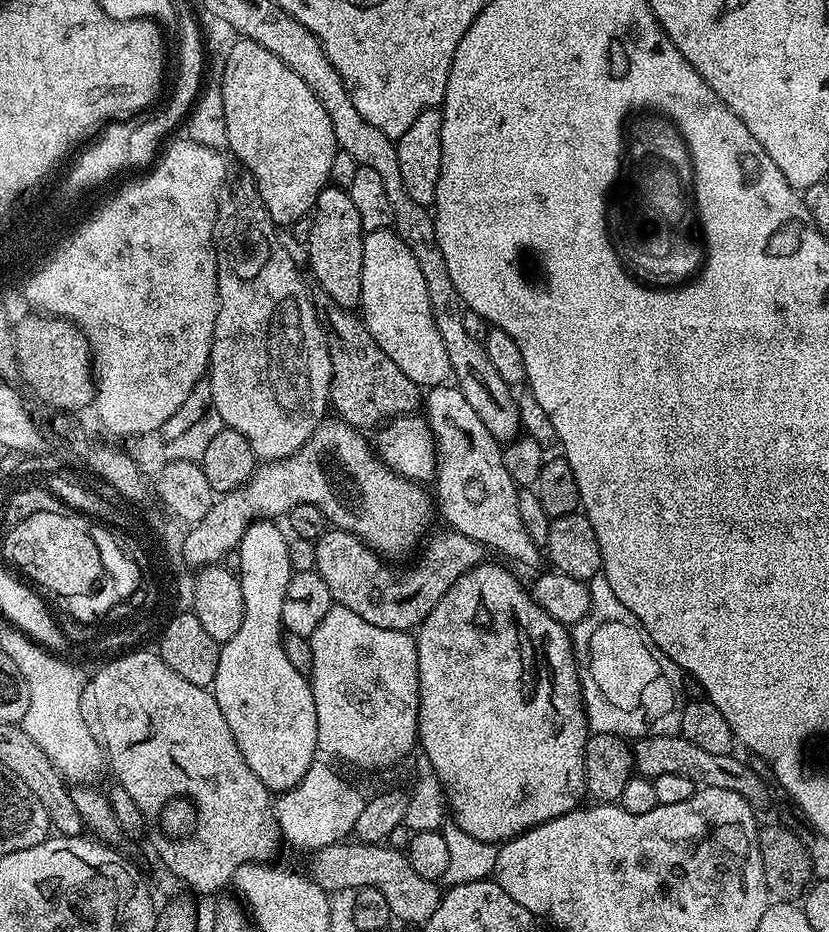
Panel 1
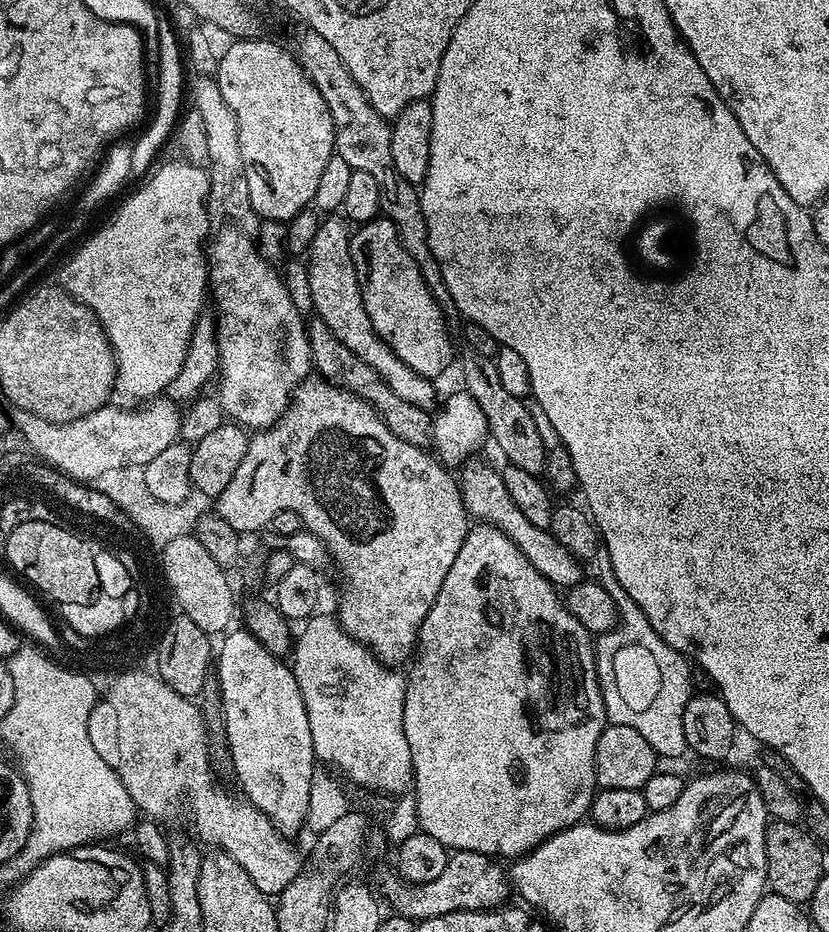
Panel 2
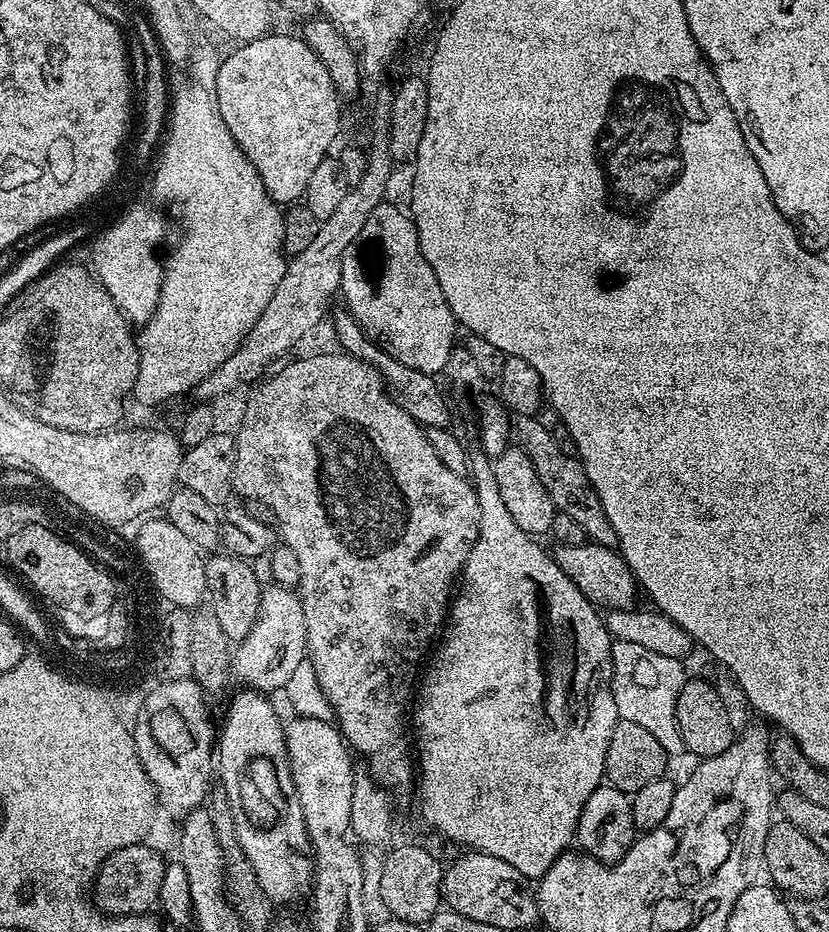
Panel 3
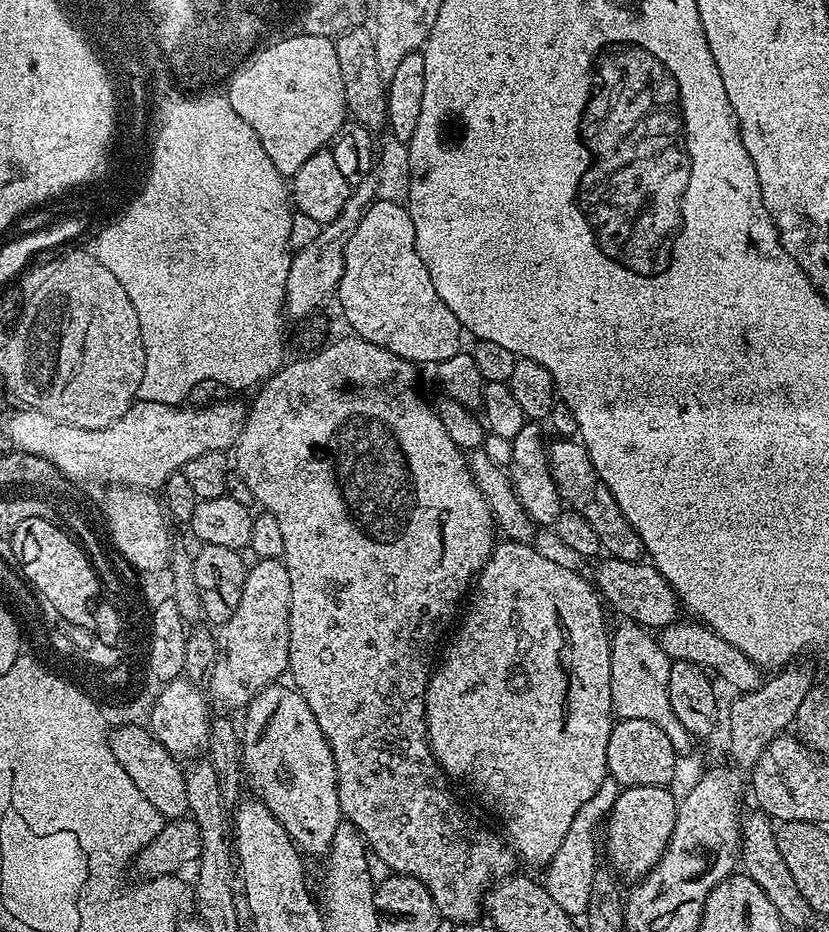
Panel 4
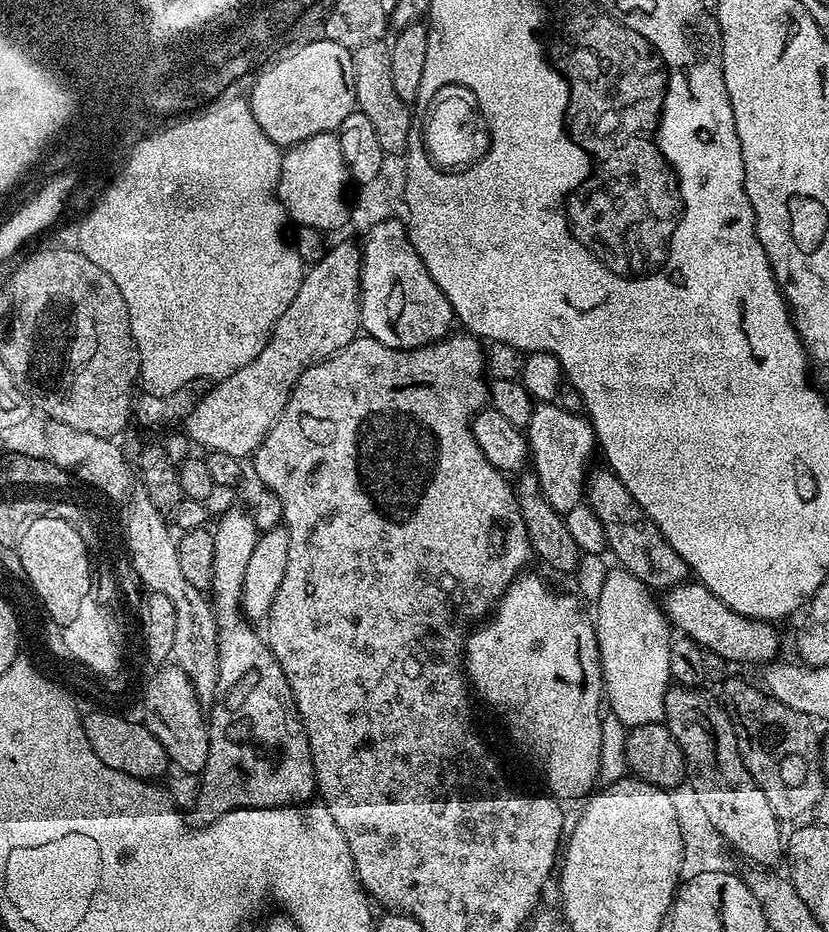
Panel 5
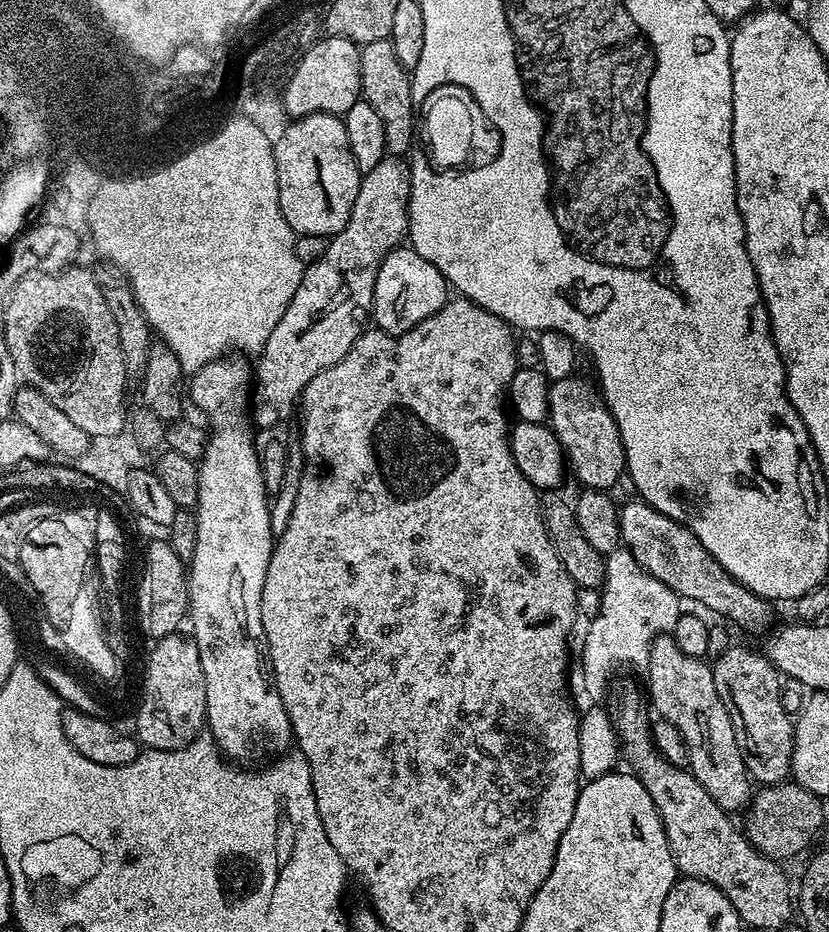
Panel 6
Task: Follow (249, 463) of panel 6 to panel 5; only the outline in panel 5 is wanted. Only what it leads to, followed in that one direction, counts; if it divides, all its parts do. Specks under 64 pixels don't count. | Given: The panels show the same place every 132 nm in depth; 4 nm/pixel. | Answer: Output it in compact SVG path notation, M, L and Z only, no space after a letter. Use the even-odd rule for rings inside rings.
M243 507L232 508L220 521L217 522L216 528L212 532L214 538L214 578L212 579L212 587L210 589L210 601L216 616L217 624L217 652L218 652L218 678L216 692L213 694L213 700L210 705L210 711L207 713L208 722L208 741L210 742L210 750L206 758L206 766L200 780L200 793L196 796L196 805L192 808L192 816L190 812L190 820L193 825L203 826L212 824L215 820L221 820L228 812L234 811L235 808L287 808L289 806L299 806L313 799L316 792L316 775L314 774L314 766L310 758L310 746L308 739L304 733L304 724L300 720L300 715L296 709L294 702L294 694L290 690L290 686L286 682L286 674L282 674L282 666L278 666L278 662L274 658L274 654L269 650L265 637L260 636L251 628L253 626L246 619L241 611L240 599L243 592L243 578L246 573L246 566L249 565L250 554L255 550L255 542L258 535L258 529L251 515Z

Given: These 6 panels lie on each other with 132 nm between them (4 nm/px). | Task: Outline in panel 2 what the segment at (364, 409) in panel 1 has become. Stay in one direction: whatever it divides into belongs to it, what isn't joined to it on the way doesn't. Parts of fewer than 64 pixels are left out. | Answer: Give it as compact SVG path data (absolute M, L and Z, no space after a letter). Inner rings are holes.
M313 315L311 319L307 321L306 327L312 351L313 369L328 383L335 384L346 392L353 392L355 396L361 396L384 419L391 432L398 434L398 438L427 449L432 435L433 417L426 410L418 410L418 406L398 398L398 394L394 394L394 390L390 390L390 386L386 386L386 382L382 382L378 374L370 366L366 366L366 362L362 362L362 358L358 358L358 354L350 354L350 350L346 350L342 342L332 337L331 330L326 326L326 322L322 322L320 316Z

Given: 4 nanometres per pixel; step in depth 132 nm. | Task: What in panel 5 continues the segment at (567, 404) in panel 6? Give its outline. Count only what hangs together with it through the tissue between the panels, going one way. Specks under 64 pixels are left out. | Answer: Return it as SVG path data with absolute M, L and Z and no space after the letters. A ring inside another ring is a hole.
M540 402L530 414L526 429L528 455L531 471L536 473L540 492L554 506L554 510L566 513L582 503L586 496L586 481L593 463L592 455L597 455L596 432L592 421L579 411L559 408L556 402ZM580 415L580 416L579 416ZM589 463L589 464L588 464Z

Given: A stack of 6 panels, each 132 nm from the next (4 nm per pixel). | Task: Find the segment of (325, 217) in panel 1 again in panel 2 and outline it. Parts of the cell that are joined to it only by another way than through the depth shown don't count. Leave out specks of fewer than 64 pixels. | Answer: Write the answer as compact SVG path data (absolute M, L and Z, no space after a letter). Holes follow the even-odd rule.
M332 214L321 219L318 234L314 234L314 242L307 253L307 260L308 292L312 295L313 309L311 311L320 316L322 322L326 322L326 326L332 332L332 337L338 342L342 342L342 346L346 346L346 350L350 350L350 354L358 354L358 358L362 358L362 362L366 362L366 366L370 366L378 374L378 378L382 382L386 382L386 386L390 386L390 390L394 390L394 394L398 394L398 398L403 398L406 402L413 403L414 406L418 406L418 410L426 410L429 414L435 413L438 408L438 400L436 404L436 388L432 385L435 383L429 377L410 370L410 366L406 366L406 362L402 362L402 358L398 358L398 354L394 354L394 350L390 350L390 346L372 329L372 323L366 314L366 306L362 302L360 279L356 273L356 264L352 260L350 228L339 215Z

